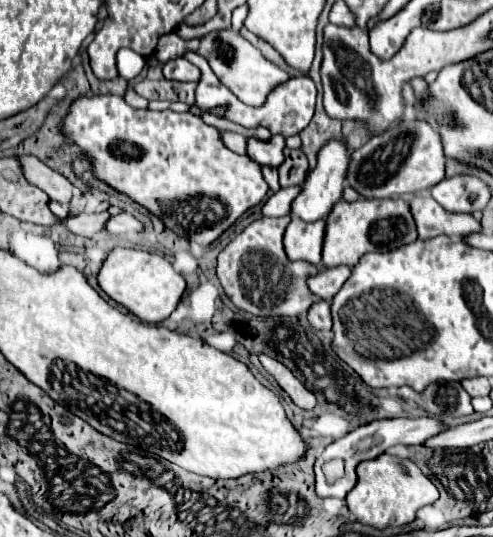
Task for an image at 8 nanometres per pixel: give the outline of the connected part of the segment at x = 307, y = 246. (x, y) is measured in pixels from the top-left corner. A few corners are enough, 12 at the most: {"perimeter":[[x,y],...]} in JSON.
{"perimeter":[[298,222],[284,232],[284,252],[320,264],[326,222]]}

